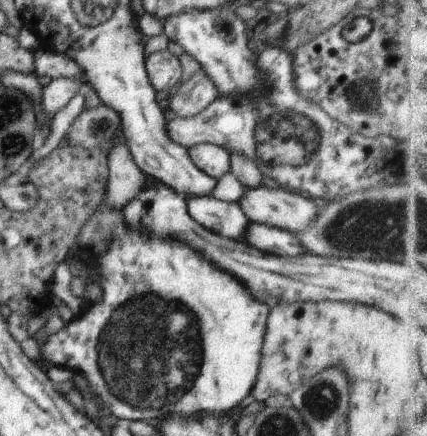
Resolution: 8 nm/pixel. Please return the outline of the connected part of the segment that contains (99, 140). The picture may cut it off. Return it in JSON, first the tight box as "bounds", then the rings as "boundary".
{"bounds":[65,107,120,149],"boundary":[[[110,107],[82,110],[65,133],[68,146],[94,149],[96,146],[112,142],[116,129],[120,127],[120,117]]]}

